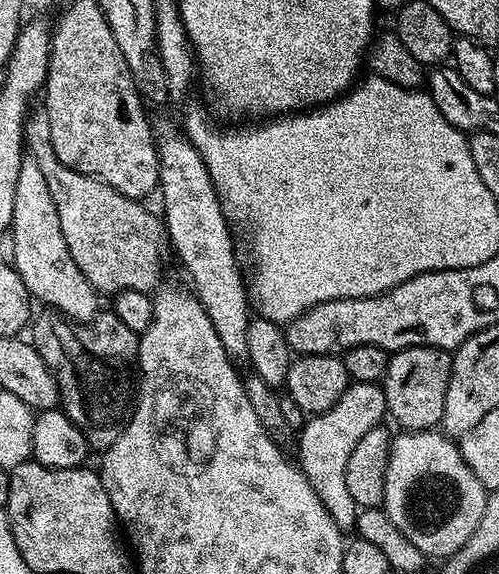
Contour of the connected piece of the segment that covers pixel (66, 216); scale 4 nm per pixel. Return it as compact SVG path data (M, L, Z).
M43 106L34 107L27 117L25 147L39 170L43 170L43 178L47 178L47 190L51 190L51 202L59 210L59 226L63 226L67 250L71 250L71 258L75 258L75 266L79 266L87 282L98 294L127 290L152 293L162 283L161 267L167 251L162 217L148 212L142 201L119 194L107 182L59 162L51 146L51 118L47 118Z

